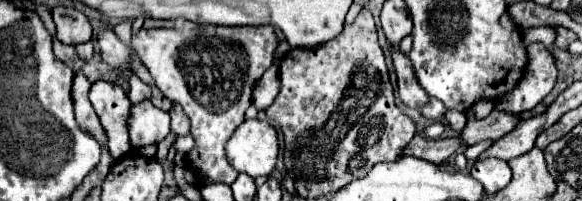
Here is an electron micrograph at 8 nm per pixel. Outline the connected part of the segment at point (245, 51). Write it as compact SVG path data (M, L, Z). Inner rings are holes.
M183 22L175 28L141 28L137 34L131 36L131 44L125 46L113 30L101 30L101 58L113 70L127 70L131 72L133 52L141 60L141 64L149 70L155 86L161 94L169 100L181 104L185 114L191 120L191 136L195 138L195 148L187 154L187 164L195 168L201 178L233 184L237 180L237 172L231 168L225 156L225 144L237 126L243 122L245 110L251 106L251 92L255 82L265 74L269 66L273 66L273 54L277 50L277 36L271 26L213 26L213 24L195 24Z

